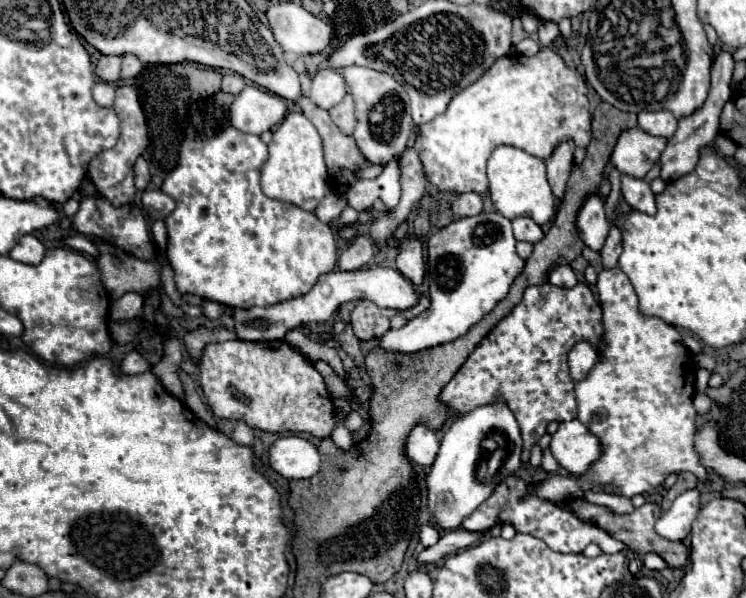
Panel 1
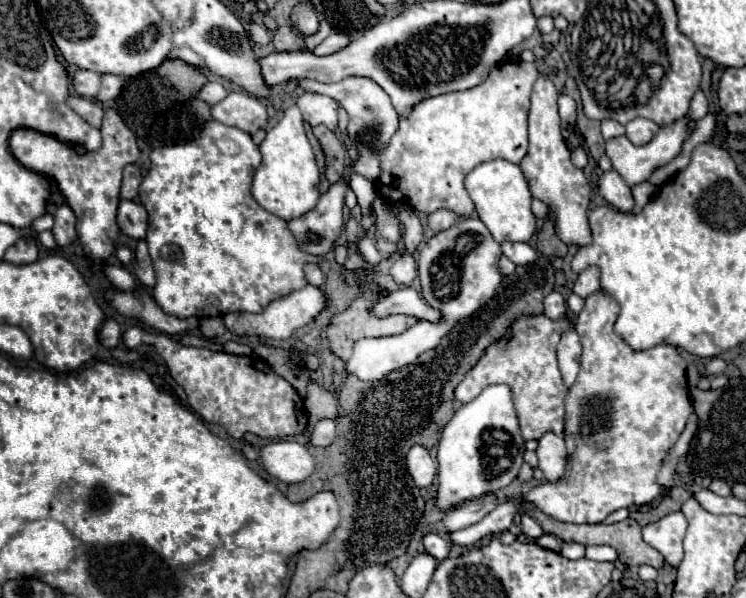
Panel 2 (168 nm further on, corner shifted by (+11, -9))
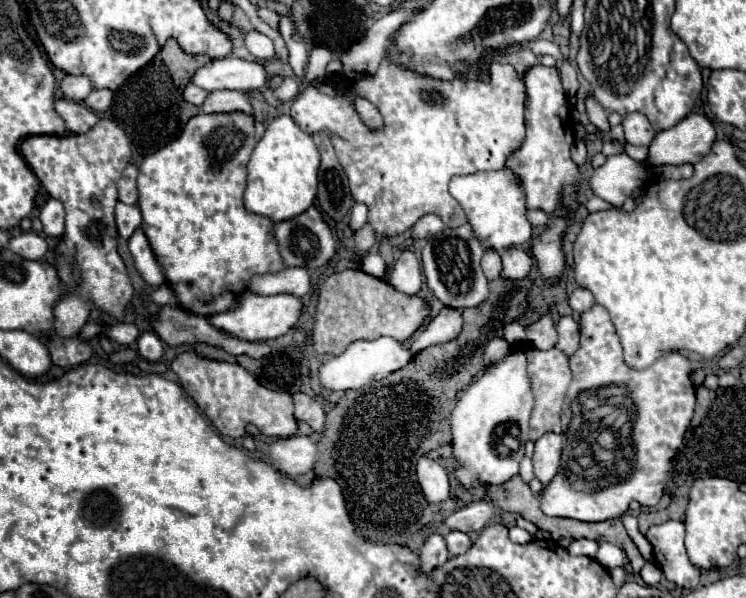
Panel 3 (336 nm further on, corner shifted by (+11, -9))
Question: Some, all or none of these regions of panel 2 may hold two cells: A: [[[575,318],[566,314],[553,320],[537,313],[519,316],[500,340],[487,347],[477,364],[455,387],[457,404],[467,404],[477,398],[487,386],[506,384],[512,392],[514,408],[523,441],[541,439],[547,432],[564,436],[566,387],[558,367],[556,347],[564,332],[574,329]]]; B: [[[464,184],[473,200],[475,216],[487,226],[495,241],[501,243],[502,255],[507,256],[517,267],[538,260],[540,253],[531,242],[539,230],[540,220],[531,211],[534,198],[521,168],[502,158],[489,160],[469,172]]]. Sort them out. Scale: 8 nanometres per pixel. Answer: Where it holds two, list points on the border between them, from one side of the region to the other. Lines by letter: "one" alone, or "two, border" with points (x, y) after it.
A: one
B: two, border (501, 243), (505, 240), (527, 241), (530, 243)

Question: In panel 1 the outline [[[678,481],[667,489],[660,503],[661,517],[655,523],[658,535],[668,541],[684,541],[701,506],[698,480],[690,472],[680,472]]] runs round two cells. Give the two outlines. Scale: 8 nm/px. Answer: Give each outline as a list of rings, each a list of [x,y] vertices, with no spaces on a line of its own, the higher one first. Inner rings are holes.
[[[680,472],[677,480],[678,481],[676,481],[670,489],[667,489],[664,497],[662,497],[662,503],[659,505],[661,512],[670,510],[672,502],[674,502],[676,497],[682,495],[682,493],[688,491],[689,489],[697,489],[698,487],[699,479],[690,472]]]
[[[689,489],[676,497],[670,510],[661,512],[655,523],[656,533],[668,541],[684,541],[700,509],[700,493],[698,489]]]

